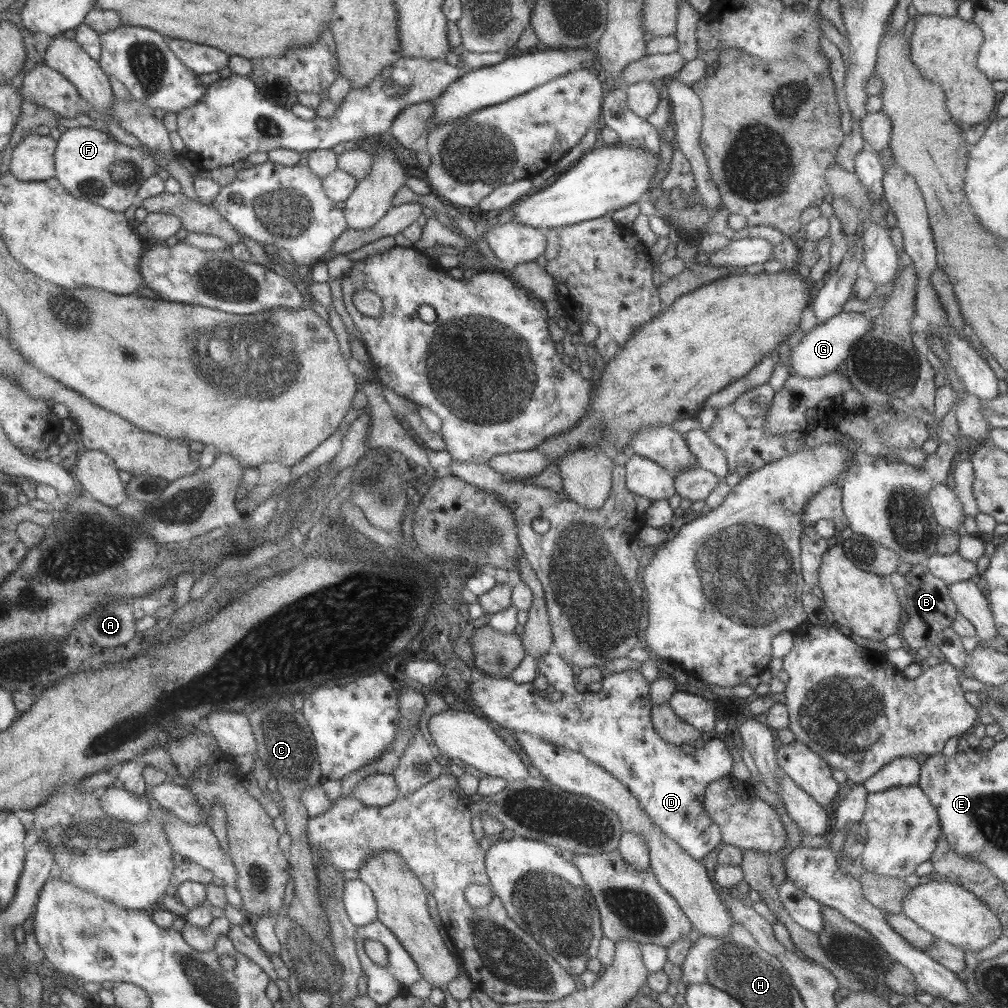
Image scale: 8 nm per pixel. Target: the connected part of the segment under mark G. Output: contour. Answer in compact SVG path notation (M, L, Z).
M843 312L831 316L827 321L816 326L807 334L803 335L800 342L790 349L789 363L792 369L789 369L789 375L801 376L801 378L819 378L834 372L841 365L849 354L849 347L855 344L856 340L865 336L871 329L872 319L865 314L855 314L855 312Z

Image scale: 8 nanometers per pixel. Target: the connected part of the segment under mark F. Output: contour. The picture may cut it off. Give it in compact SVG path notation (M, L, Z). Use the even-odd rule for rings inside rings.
M74 127L61 129L61 136L56 140L54 150L55 178L61 186L70 192L75 198L88 200L93 204L98 204L107 210L123 213L126 208L136 200L136 190L138 186L149 176L159 176L166 180L169 176L159 162L139 147L131 148L113 139L108 131L103 129L95 130L95 127Z

